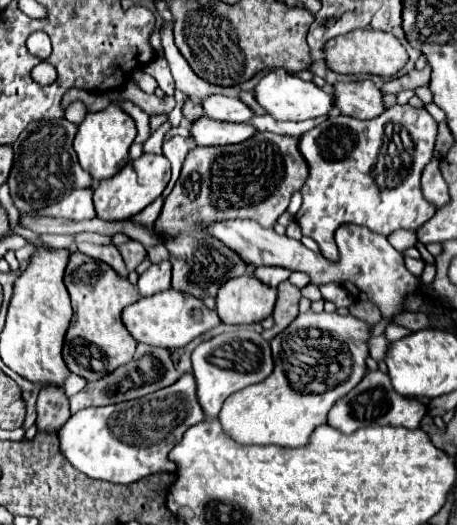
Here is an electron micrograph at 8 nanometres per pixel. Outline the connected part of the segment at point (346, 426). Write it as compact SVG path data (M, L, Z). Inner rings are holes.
M367 371L363 381L329 411L329 423L335 429L339 429L341 433L353 433L355 429L369 427L369 425L393 425L393 427L401 425L401 427L415 429L415 427L419 427L425 413L427 413L427 407L421 401L407 399L407 397L395 393L389 377L385 373Z

